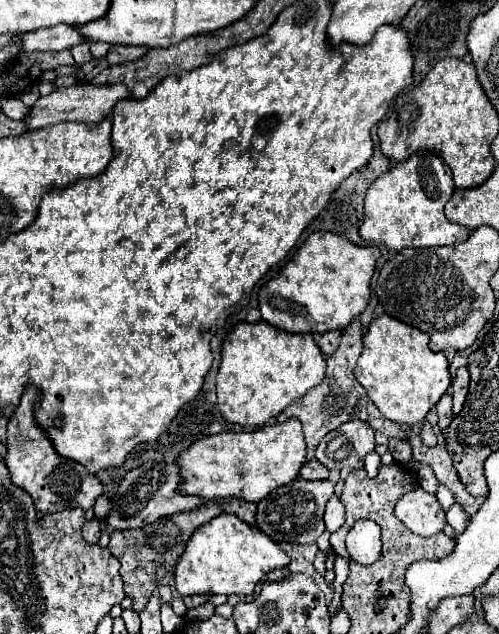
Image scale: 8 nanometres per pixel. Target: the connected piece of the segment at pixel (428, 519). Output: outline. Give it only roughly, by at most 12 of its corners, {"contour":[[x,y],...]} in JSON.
{"contour":[[406,493],[394,509],[416,535],[446,527],[436,495]]}

